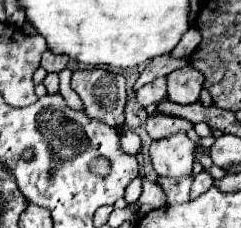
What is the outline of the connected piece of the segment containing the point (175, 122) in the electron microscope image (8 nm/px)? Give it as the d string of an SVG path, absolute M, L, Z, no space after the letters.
M151 113L147 119L147 133L153 141L171 137L175 133L187 133L189 129L193 129L193 123L187 123L185 119L175 119L169 115L159 115L159 113Z

